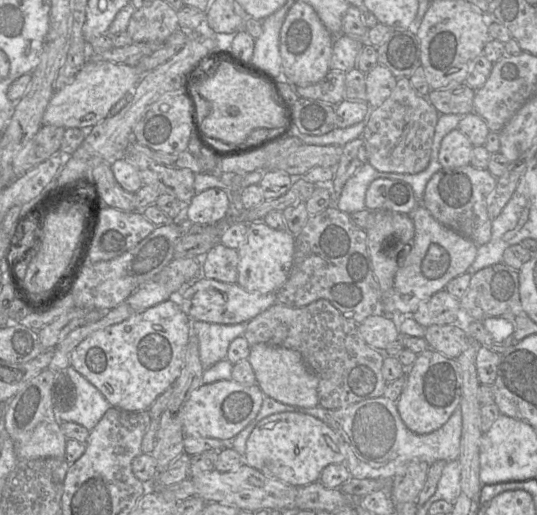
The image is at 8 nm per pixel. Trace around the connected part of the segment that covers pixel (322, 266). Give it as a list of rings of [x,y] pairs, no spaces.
[[[336,207],[311,215],[301,232],[295,235],[294,256],[286,282],[276,292],[277,303],[300,308],[319,299],[328,300],[344,317],[359,324],[380,309],[381,290],[374,276],[366,230],[357,227],[350,215]]]

